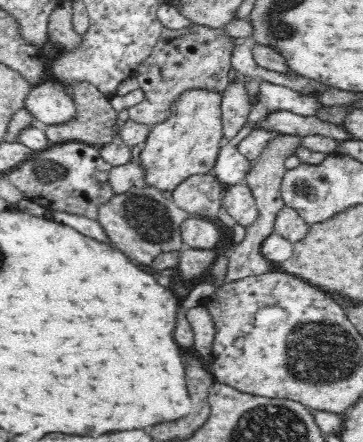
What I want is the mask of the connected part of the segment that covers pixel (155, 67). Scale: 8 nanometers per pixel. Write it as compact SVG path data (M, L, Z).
M195 24L183 29L163 28L153 53L137 68L136 78L143 90L143 101L128 109L129 121L151 126L167 120L172 113L173 101L185 89L200 87L209 91L224 91L229 84L231 53L234 38L228 37L223 28L213 29Z

